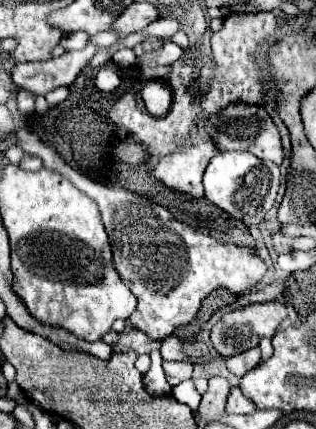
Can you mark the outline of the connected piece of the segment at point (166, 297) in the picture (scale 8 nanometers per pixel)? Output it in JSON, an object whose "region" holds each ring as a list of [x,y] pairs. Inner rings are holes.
{"region":[[[21,129],[17,133],[17,145],[25,153],[39,155],[47,169],[59,171],[99,205],[101,219],[111,241],[115,271],[137,297],[137,309],[129,315],[129,321],[151,339],[165,339],[177,327],[195,319],[201,301],[211,291],[225,287],[231,293],[241,295],[257,285],[265,275],[267,267],[253,249],[221,243],[173,219],[165,207],[155,205],[137,193],[125,191],[121,187],[105,187],[87,179],[75,171],[55,149],[41,143],[33,131]]]}

